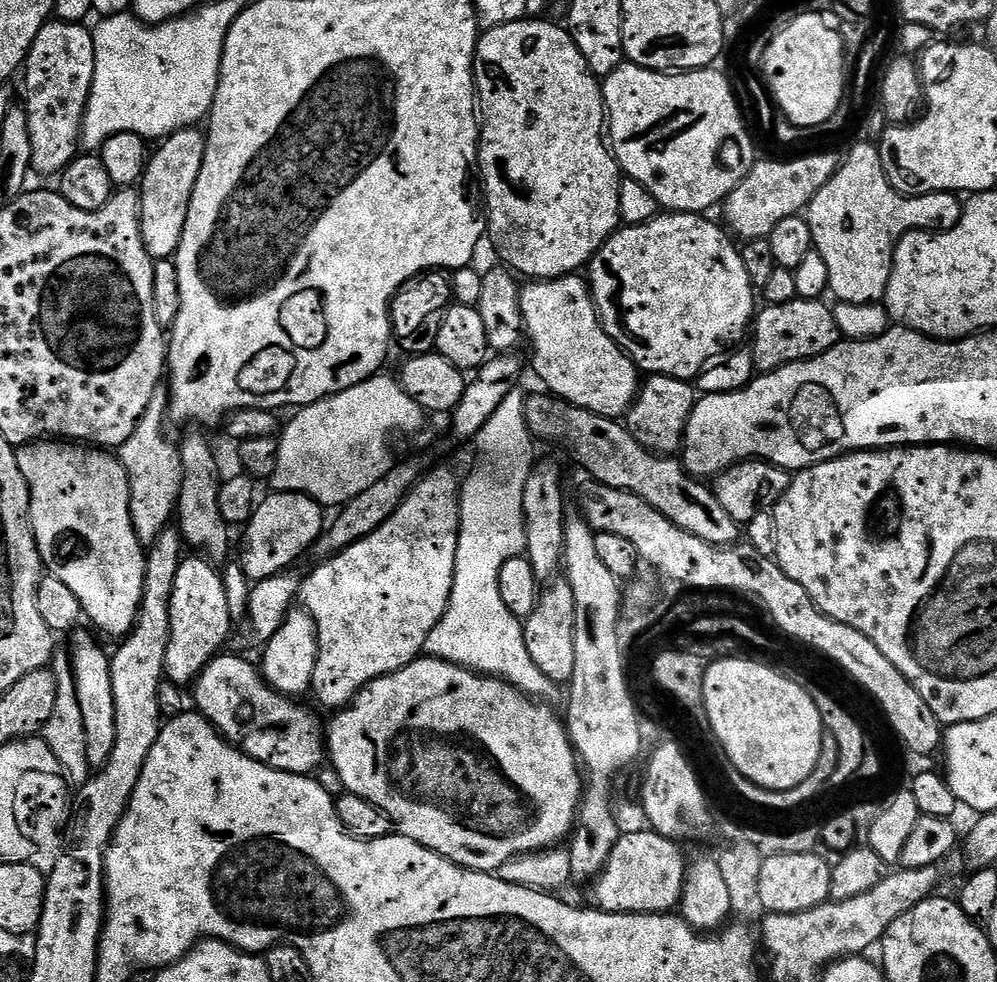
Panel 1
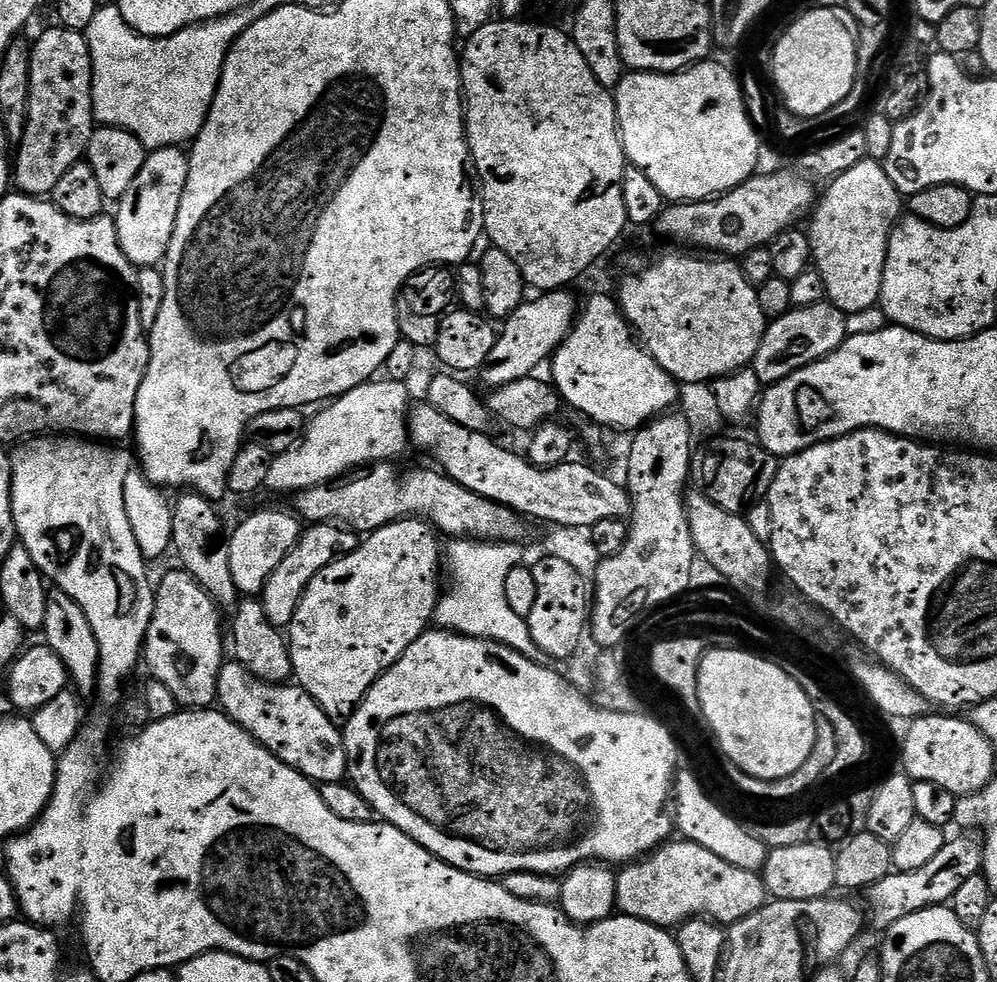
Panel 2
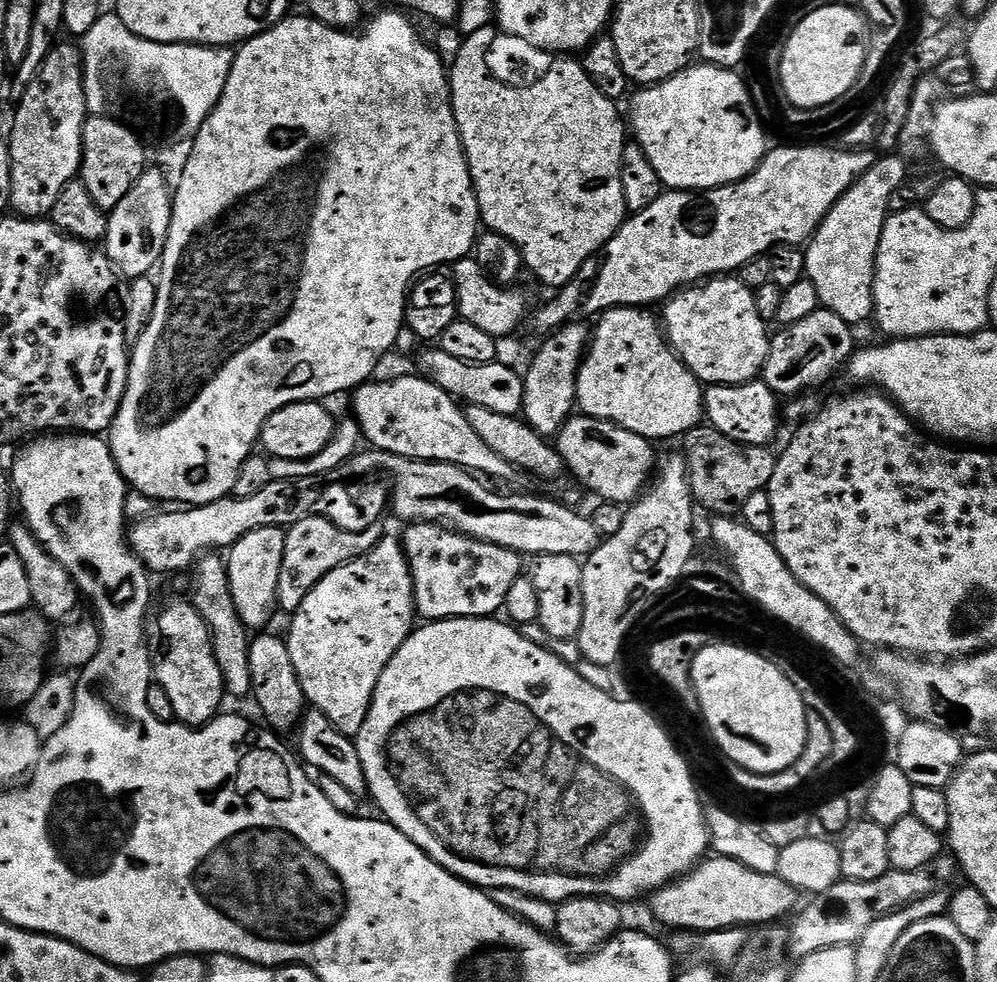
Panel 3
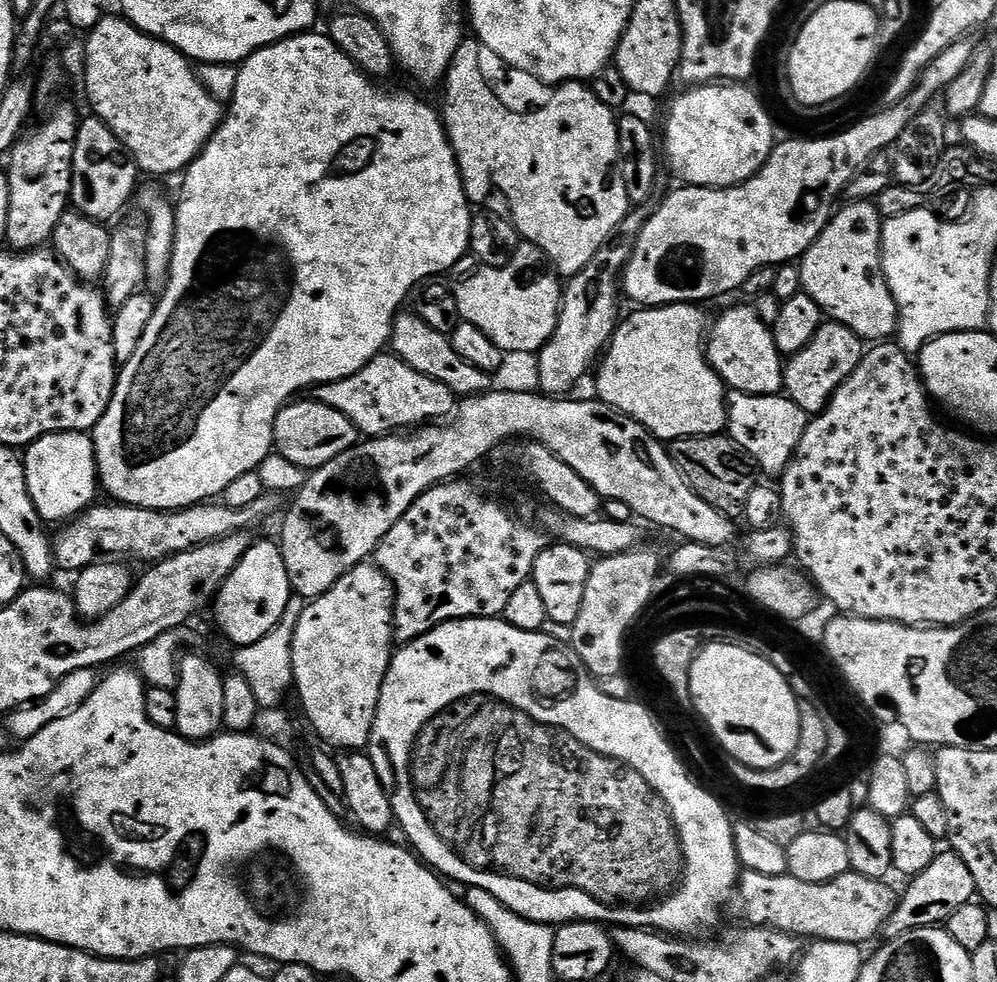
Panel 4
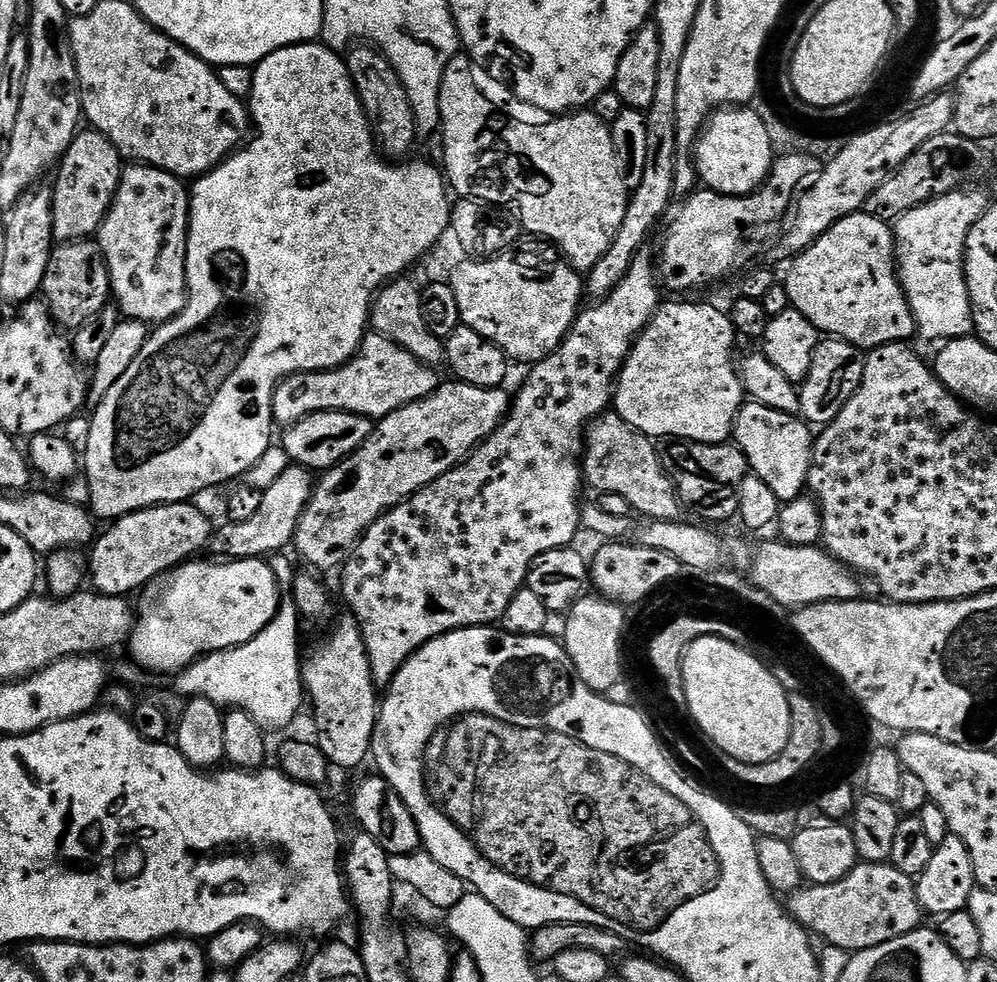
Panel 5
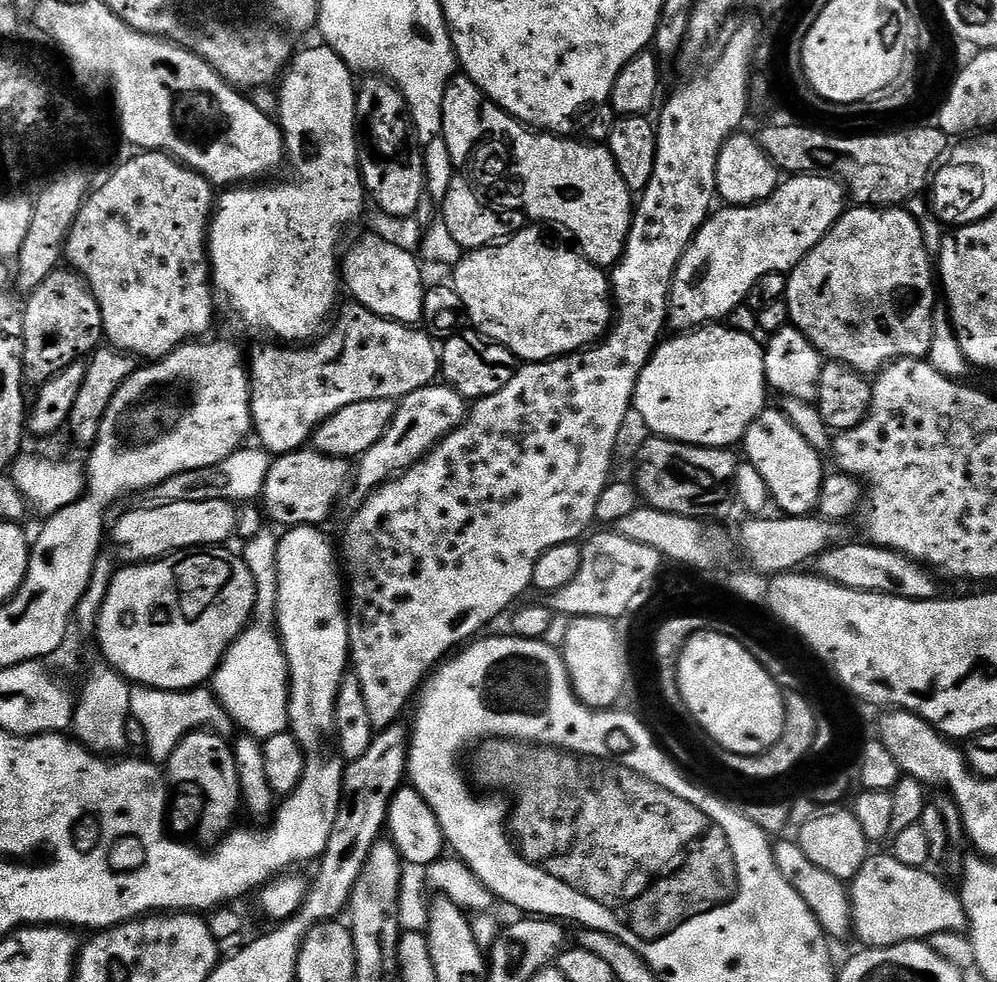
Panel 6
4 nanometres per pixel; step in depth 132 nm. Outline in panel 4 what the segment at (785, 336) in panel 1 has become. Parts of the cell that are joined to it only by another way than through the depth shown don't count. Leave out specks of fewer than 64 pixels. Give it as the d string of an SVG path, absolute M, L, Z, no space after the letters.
M835 322L821 323L820 329L806 342L806 346L787 357L784 366L783 391L802 410L809 414L819 414L832 401L832 395L854 374L858 362L862 362L866 351L865 341L854 330Z

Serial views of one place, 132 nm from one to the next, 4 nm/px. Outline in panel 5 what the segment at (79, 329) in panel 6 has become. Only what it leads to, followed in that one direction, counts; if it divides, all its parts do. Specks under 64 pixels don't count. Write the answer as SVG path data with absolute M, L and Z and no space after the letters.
M95 239L70 240L55 245L50 254L50 266L46 266L46 278L42 289L42 299L52 312L52 318L64 330L75 330L94 318L94 314L101 312L103 308L109 307L112 294L112 283L106 266L106 258L102 254L99 243Z

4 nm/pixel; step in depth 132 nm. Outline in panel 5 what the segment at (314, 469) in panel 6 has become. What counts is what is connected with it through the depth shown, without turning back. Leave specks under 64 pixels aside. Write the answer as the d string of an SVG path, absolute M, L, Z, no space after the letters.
M289 466L275 480L274 486L264 489L262 506L250 522L224 522L212 533L210 552L213 557L224 560L259 560L280 554L296 539L298 522L312 497L314 476L309 469Z

